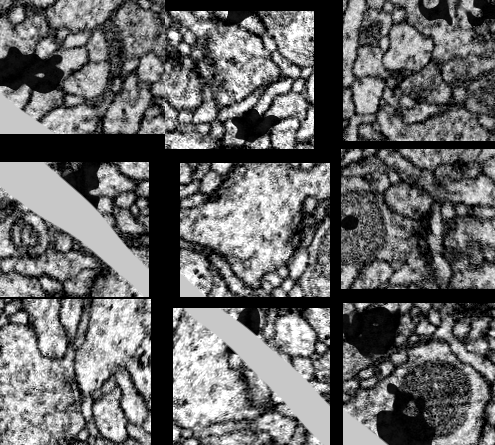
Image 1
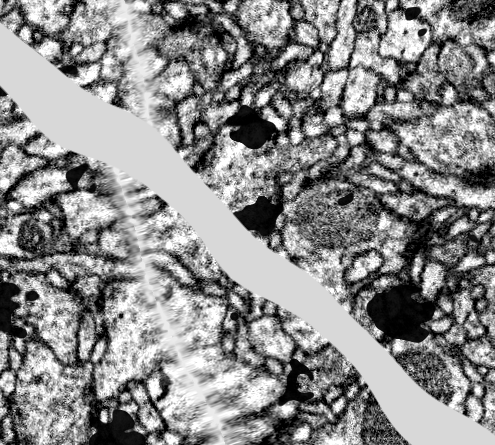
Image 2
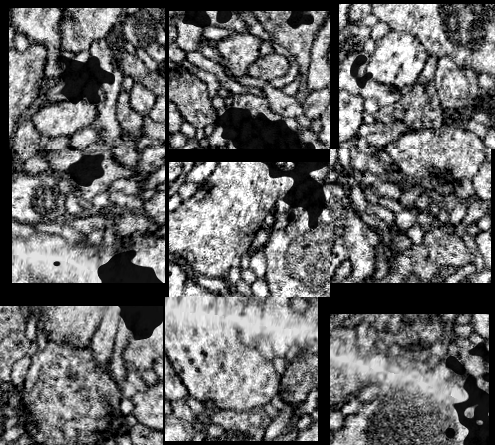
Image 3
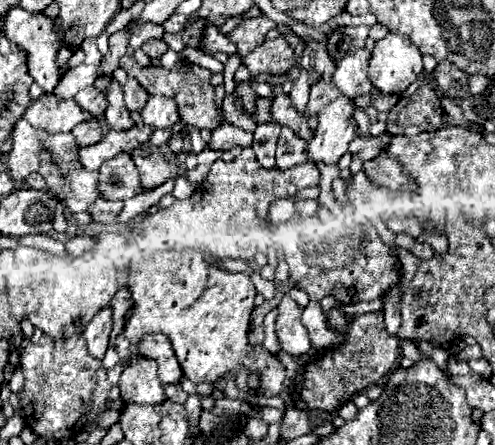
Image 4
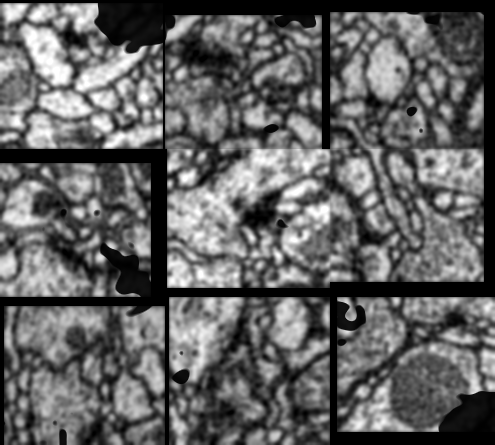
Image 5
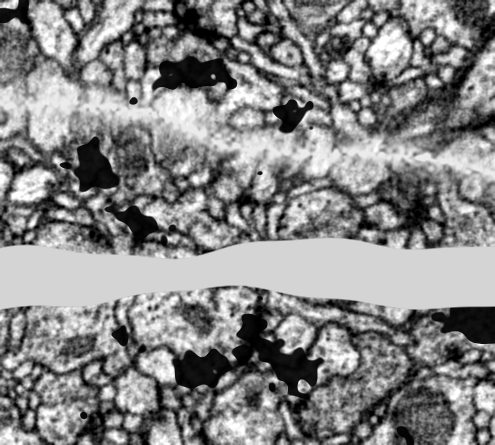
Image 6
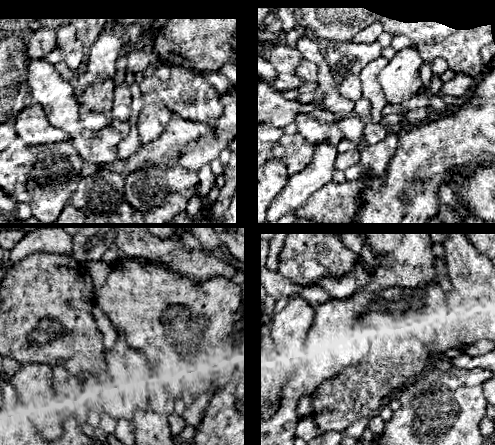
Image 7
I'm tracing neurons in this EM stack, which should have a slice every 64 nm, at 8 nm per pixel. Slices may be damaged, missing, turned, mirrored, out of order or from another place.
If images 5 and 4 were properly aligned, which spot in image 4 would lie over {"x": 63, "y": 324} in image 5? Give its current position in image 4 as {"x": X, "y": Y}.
{"x": 62, "y": 308}

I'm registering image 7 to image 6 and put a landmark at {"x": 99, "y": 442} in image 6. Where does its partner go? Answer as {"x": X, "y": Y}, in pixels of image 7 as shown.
{"x": 90, "y": 441}

